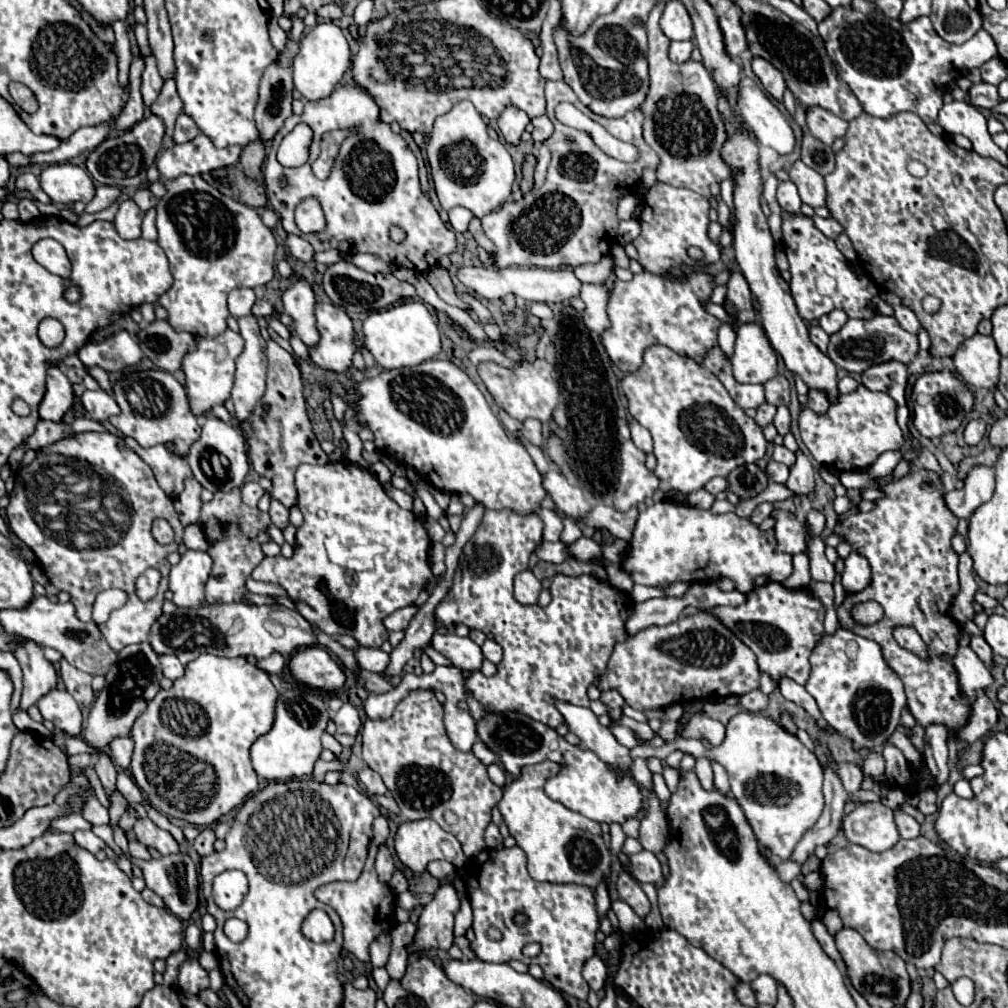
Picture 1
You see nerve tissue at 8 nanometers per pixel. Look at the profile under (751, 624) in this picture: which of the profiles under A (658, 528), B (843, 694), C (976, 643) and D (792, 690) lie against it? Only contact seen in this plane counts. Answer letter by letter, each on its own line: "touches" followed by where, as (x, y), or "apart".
A: touches (776, 581)
B: touches (810, 655)
C: apart
D: touches (792, 680)

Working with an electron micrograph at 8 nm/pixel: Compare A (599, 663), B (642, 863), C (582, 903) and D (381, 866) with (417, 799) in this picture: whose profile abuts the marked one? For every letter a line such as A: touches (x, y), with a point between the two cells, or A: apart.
A: touches (400, 701)
B: apart
C: touches (477, 854)
D: apart

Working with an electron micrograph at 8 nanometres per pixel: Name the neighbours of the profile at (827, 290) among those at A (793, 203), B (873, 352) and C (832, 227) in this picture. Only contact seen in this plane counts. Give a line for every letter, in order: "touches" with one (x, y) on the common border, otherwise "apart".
A: touches (789, 212)
B: touches (863, 318)
C: touches (820, 230)

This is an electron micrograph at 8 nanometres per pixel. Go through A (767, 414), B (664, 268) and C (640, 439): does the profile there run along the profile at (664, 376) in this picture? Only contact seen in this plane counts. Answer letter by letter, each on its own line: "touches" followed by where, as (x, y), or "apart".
A: touches (757, 423)
B: apart
C: touches (649, 433)

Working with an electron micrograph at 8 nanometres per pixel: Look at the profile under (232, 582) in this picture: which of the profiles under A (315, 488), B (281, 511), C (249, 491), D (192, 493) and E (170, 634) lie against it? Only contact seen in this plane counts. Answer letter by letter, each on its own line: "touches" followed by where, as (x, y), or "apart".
A: touches (256, 565)
B: touches (269, 516)
C: touches (244, 502)
D: touches (199, 513)
E: touches (224, 602)

